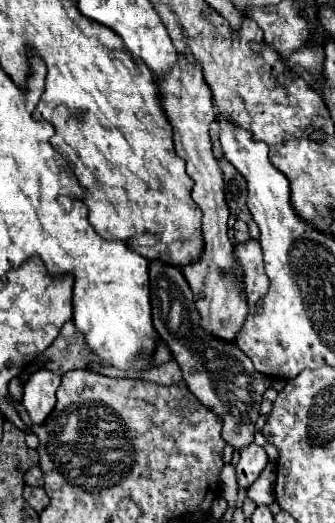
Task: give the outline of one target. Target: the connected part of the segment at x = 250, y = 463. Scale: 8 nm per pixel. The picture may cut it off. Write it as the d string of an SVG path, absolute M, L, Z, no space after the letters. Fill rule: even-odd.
M250 444L248 448L244 448L244 452L240 452L240 462L236 466L238 486L248 490L252 482L260 476L260 472L266 468L266 464L268 464L268 456L262 446Z

